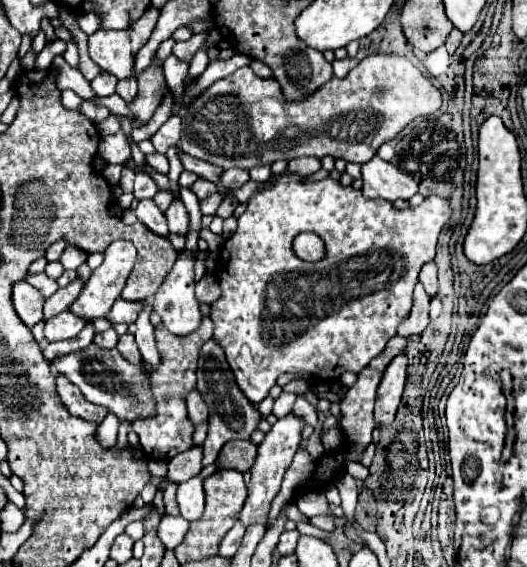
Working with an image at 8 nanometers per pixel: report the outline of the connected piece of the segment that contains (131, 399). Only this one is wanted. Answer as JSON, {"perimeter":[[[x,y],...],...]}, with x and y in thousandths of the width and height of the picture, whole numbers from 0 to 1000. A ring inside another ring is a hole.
{"perimeter":[[[169,607],[161,617],[101,635],[97,646],[104,646],[112,660],[123,660],[142,681],[150,681],[150,688],[169,709],[199,716],[211,730],[226,737],[226,744],[249,748],[268,737],[287,737],[298,727],[294,723],[298,709],[290,702],[287,670],[279,663],[275,642],[260,642],[260,646],[245,642],[218,614],[199,617],[188,614],[184,607]]]}

